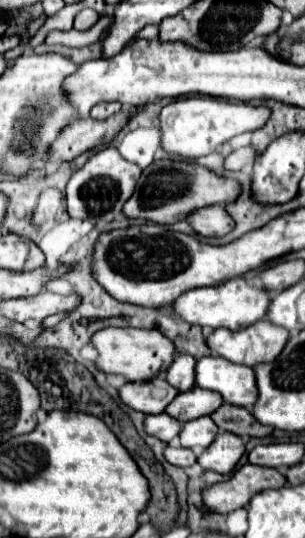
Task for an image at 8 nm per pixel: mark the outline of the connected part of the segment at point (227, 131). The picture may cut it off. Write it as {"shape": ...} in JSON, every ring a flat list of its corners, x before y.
{"shape":[[196,96,196,98,182,98,170,102,160,112,160,128,162,128,162,148,166,152,178,154,186,160,196,160,214,152,218,146,228,142,230,138,254,132,262,128,270,118,270,108,254,106,246,102,230,102,222,98,210,96]]}

